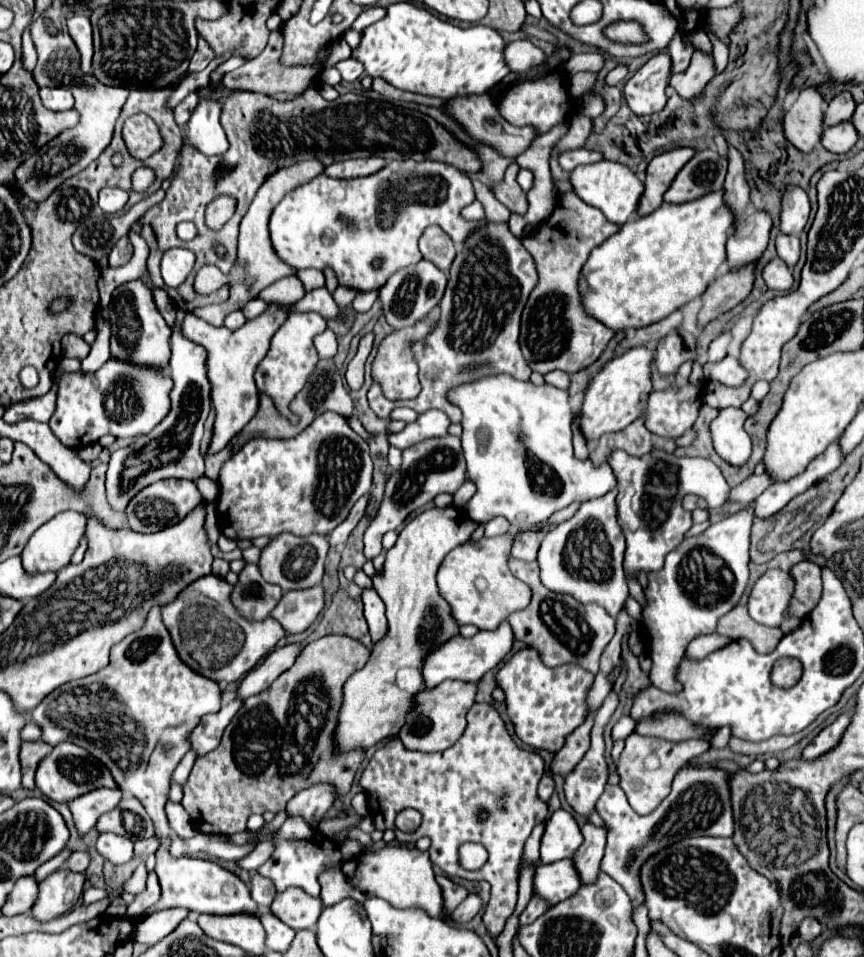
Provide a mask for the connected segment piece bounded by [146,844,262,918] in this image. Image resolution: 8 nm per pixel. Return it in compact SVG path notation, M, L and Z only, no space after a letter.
M162 844L156 850L156 874L160 878L162 886L162 898L156 906L148 908L146 914L158 908L172 908L180 906L196 914L252 914L260 918L258 906L254 906L254 900L250 898L248 886L236 878L232 872L224 870L222 866L208 862L208 860L178 860L174 858L166 844Z

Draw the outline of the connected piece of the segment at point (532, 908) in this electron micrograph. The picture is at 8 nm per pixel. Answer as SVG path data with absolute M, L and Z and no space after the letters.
M532 896L532 904L528 904L528 908L520 916L520 926L534 922L542 914L542 910L546 910L546 908L550 908L550 906L546 906L546 902L538 902L538 898Z

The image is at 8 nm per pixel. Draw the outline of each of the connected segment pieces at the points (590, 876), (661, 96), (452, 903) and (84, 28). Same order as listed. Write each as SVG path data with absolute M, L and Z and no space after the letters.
M588 822L582 826L582 836L584 836L584 842L574 852L572 862L580 878L580 884L588 886L588 884L594 884L600 874L600 860L606 848L606 828L598 828Z
M658 52L626 82L624 94L634 114L654 114L666 106L666 86L672 72L670 68L670 54Z
M436 876L436 882L440 884L440 888L442 888L442 898L444 898L444 910L454 910L466 896L468 896L468 892L462 888L462 886L458 886L458 884L454 884L450 878L446 878L446 876Z
M72 16L68 18L68 30L72 40L76 42L80 53L80 68L82 72L90 72L92 62L92 26L88 16Z

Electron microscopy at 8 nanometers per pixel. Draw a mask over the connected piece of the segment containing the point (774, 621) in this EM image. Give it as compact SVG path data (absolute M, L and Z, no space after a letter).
M768 570L760 576L748 598L748 614L762 626L776 626L784 634L800 626L800 618L786 618L784 610L790 602L794 584L784 570Z

